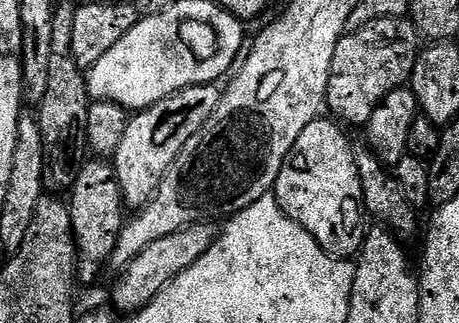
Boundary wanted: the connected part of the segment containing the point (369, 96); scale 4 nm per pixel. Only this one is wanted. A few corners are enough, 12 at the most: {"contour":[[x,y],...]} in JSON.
{"contour":[[407,17],[347,31],[326,110],[362,128],[410,80],[420,33]]}

